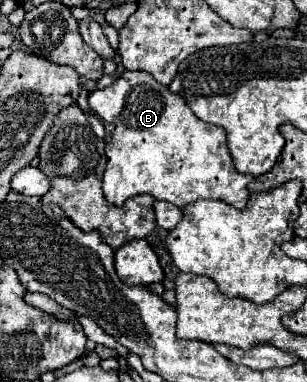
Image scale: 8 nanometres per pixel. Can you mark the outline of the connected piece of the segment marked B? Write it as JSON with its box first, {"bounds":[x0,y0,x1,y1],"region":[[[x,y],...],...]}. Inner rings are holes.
{"bounds":[89,70,253,208],"region":[[[125,70],[113,86],[95,90],[89,96],[89,108],[101,120],[111,122],[115,126],[111,140],[105,144],[107,166],[103,174],[103,194],[111,204],[123,206],[123,202],[129,196],[151,194],[155,200],[165,200],[179,208],[201,198],[221,200],[235,208],[247,206],[247,194],[249,194],[247,184],[253,180],[253,176],[243,176],[241,172],[235,170],[223,128],[199,120],[187,108],[185,100],[179,94],[173,94],[167,86],[159,84],[153,76],[147,76],[145,72]]]}

